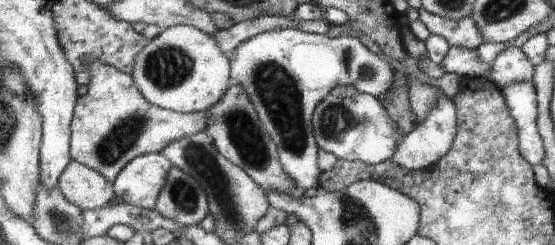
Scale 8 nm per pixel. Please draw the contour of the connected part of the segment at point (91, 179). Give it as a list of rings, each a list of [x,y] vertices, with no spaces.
[[[71,160],[66,165],[66,169],[63,169],[57,187],[60,193],[66,197],[66,201],[70,201],[72,205],[78,205],[80,209],[86,211],[96,211],[104,207],[115,195],[113,184],[106,181],[98,171],[90,169],[90,167],[86,167],[86,165],[82,165],[74,160]]]

